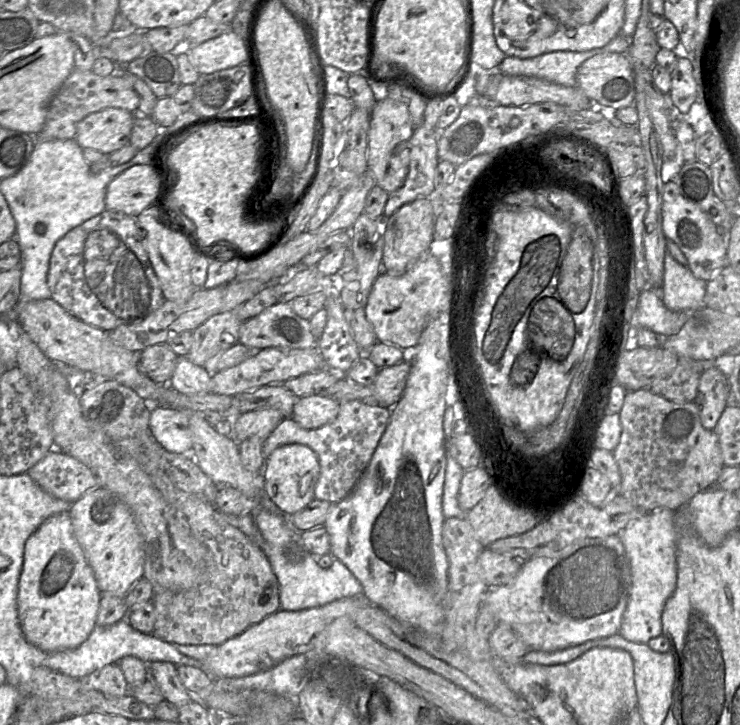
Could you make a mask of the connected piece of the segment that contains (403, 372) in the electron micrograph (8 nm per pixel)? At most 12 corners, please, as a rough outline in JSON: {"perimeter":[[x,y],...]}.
{"perimeter":[[411,363],[379,369],[372,385],[379,405],[394,407]]}

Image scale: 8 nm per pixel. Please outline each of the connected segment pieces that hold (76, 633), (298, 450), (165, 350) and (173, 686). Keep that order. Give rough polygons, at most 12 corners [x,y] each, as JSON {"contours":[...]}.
{"contours":[[[69,513],[27,539],[18,618],[46,652],[80,646],[101,592]],[[275,449],[262,470],[271,501],[291,516],[315,499],[316,453]],[[168,344],[139,353],[139,370],[168,384],[179,356]],[[146,663],[165,700],[178,708],[193,701],[176,665]]]}

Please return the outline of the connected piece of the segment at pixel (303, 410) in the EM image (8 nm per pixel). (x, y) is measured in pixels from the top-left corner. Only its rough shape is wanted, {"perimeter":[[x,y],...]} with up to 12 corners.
{"perimeter":[[303,396],[291,418],[305,429],[335,420],[340,402]]}

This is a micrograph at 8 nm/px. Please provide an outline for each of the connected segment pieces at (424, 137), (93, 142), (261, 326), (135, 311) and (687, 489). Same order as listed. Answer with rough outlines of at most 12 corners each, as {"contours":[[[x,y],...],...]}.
{"contours":[[[422,124],[410,139],[409,172],[389,194],[383,219],[435,195],[437,140]],[[106,108],[78,122],[83,149],[129,144],[135,113]],[[291,303],[242,323],[239,343],[260,350],[318,346]],[[136,218],[57,241],[50,299],[105,331],[165,301]],[[626,392],[618,494],[678,514],[724,467],[694,401]]]}

